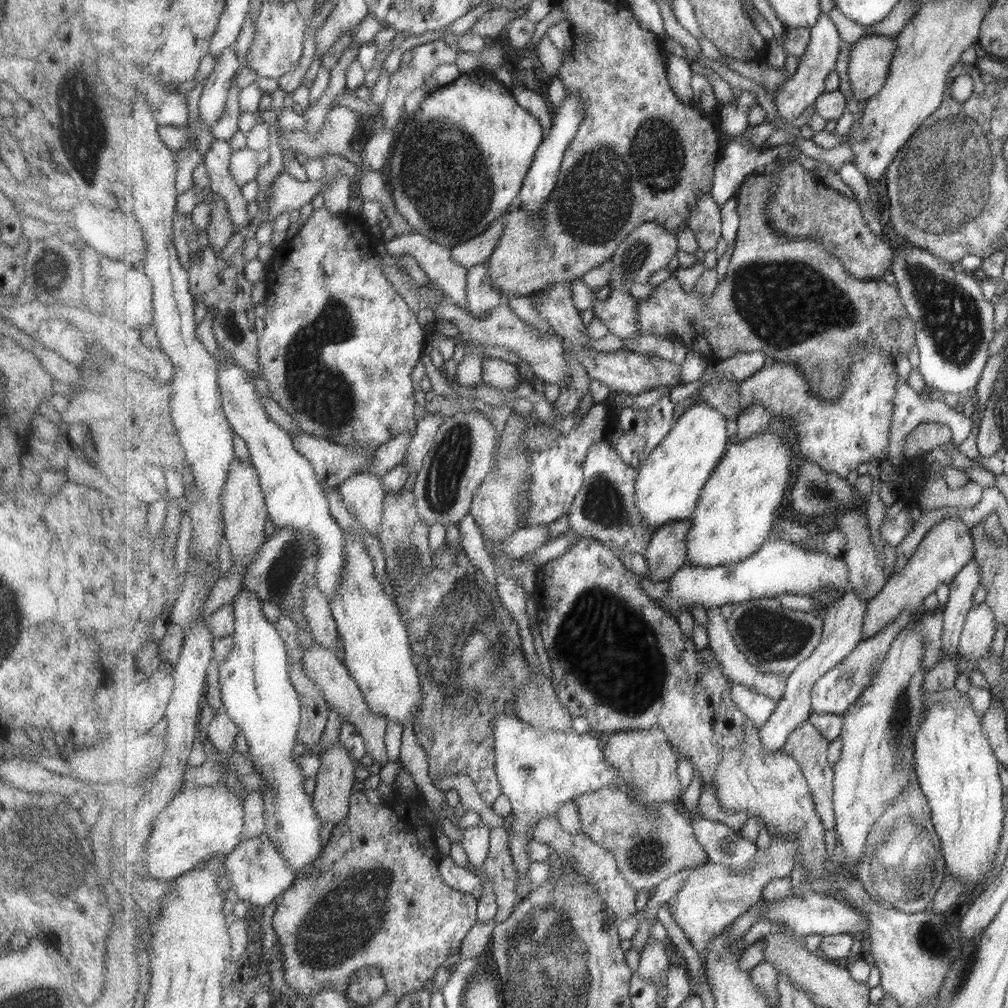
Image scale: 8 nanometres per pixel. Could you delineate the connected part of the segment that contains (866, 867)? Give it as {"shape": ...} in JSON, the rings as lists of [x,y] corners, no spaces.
{"shape":[[[915,777],[911,785],[903,787],[894,803],[886,809],[885,816],[874,825],[855,870],[869,894],[887,908],[916,913],[933,903],[934,896],[942,888],[949,871],[930,804]]]}

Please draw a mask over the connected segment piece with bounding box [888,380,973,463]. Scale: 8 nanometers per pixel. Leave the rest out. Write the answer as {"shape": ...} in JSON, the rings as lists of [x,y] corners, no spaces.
{"shape":[[[899,380],[896,400],[895,411],[891,414],[891,448],[889,448],[888,459],[889,462],[900,462],[903,459],[903,447],[904,442],[911,430],[917,428],[921,422],[937,422],[949,426],[952,430],[952,437],[954,441],[960,445],[964,440],[967,440],[971,436],[971,430],[973,430],[973,420],[970,416],[965,416],[962,412],[957,412],[954,408],[949,406],[945,400],[941,402],[935,400],[926,400],[922,398],[917,390],[913,390],[909,384]]]}

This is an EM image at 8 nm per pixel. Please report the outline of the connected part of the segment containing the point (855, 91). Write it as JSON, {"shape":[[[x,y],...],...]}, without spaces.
{"shape":[[[874,33],[865,34],[861,40],[850,44],[847,73],[852,88],[851,100],[866,103],[883,90],[897,46],[895,37]]]}

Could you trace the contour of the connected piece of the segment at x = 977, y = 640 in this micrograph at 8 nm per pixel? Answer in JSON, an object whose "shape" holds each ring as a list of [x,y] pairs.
{"shape":[[[984,602],[970,609],[960,639],[959,652],[967,660],[987,658],[992,652],[999,625],[990,607]]]}

